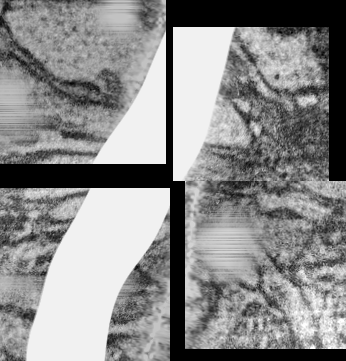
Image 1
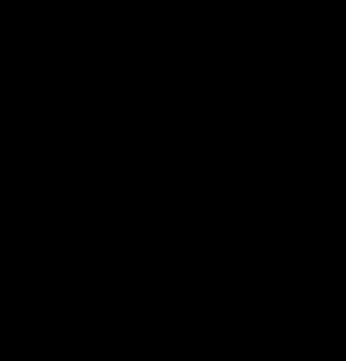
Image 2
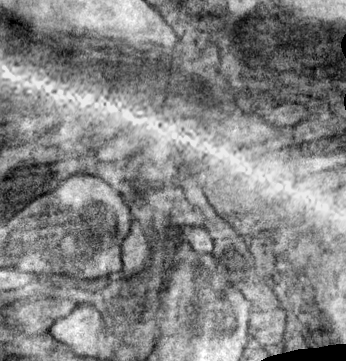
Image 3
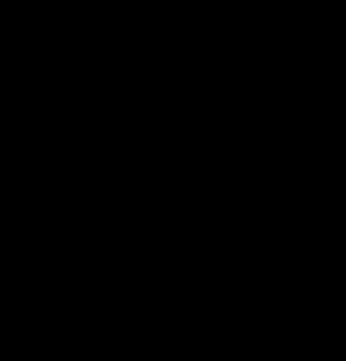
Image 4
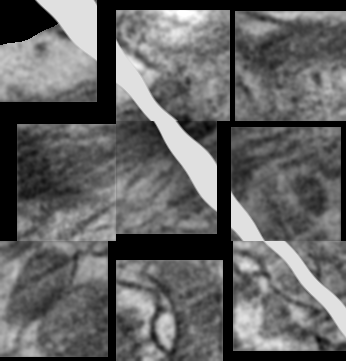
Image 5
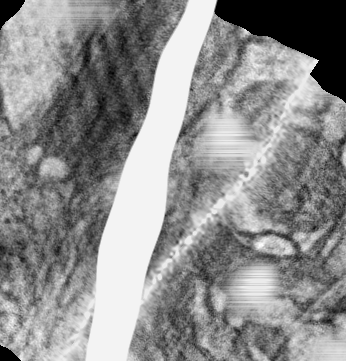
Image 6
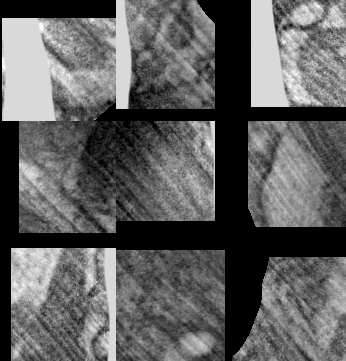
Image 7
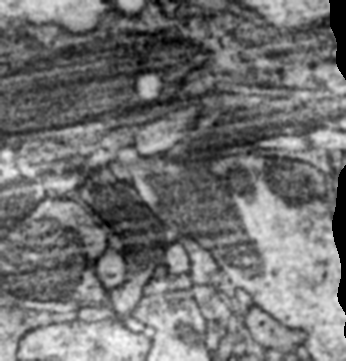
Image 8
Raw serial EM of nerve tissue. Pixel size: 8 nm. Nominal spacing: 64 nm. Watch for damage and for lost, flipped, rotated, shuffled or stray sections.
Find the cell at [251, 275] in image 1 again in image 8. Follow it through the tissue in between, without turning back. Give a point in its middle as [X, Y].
[179, 263]

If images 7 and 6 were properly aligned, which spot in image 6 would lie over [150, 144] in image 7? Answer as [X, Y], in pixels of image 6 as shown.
[127, 92]

